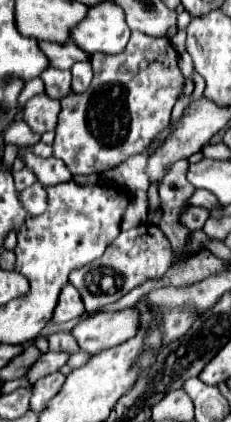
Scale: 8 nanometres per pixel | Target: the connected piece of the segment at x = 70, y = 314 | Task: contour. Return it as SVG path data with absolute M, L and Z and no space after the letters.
M66 284L58 296L58 304L54 308L54 324L62 324L66 320L78 318L80 314L84 314L84 304L80 294L76 292L76 288L72 284Z

